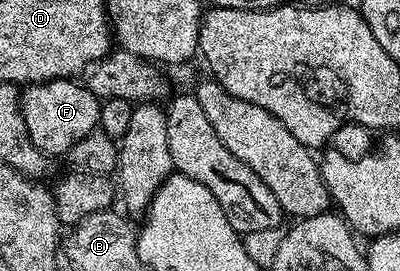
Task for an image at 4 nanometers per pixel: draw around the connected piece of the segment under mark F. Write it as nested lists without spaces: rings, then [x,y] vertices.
[[[73,78],[53,79],[47,83],[31,83],[21,92],[20,102],[24,125],[28,129],[30,140],[48,157],[65,156],[72,149],[72,145],[80,141],[80,137],[88,137],[88,133],[92,133],[99,126],[100,100],[98,96],[90,92],[89,86],[82,84],[81,87]]]

